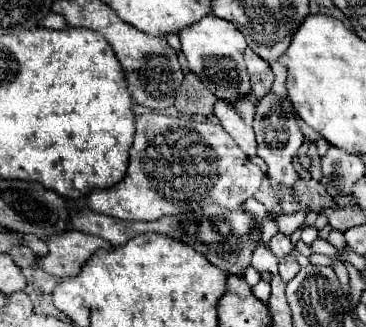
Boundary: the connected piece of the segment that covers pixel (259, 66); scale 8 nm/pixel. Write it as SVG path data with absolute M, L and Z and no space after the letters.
M251 49L245 51L245 63L251 75L251 85L253 85L253 95L255 97L263 97L263 93L267 93L271 89L273 83L273 71L269 67L269 63L265 63L259 55L255 55Z

